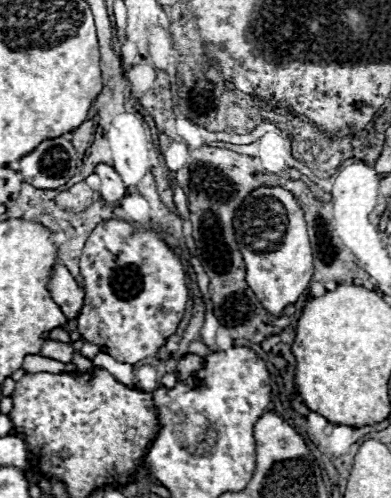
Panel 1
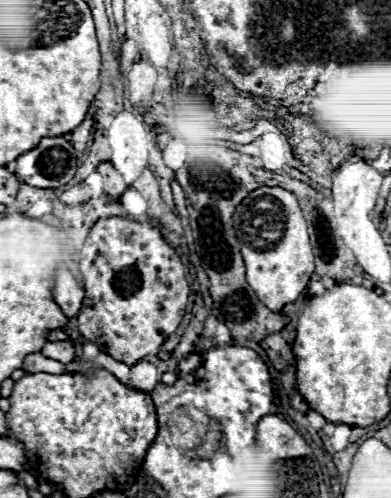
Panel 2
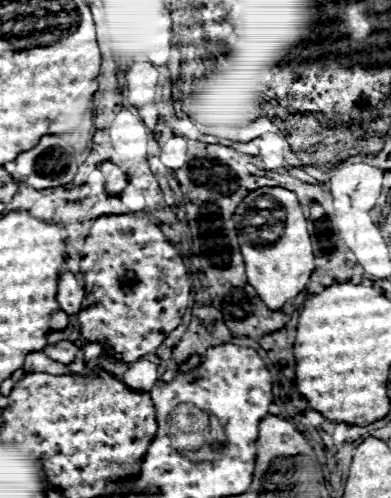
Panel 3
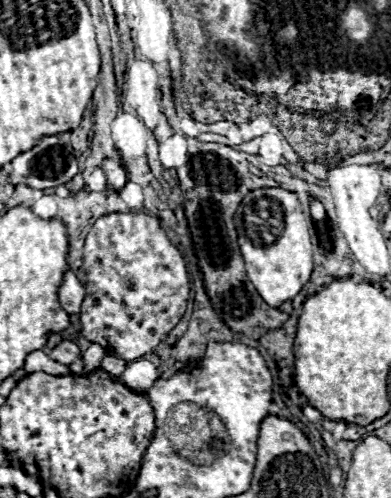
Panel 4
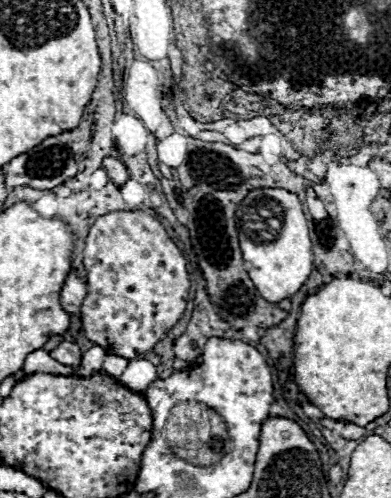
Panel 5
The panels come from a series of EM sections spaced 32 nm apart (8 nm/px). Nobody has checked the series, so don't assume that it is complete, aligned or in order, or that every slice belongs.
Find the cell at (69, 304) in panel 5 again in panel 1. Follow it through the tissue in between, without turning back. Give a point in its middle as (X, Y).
(65, 291)

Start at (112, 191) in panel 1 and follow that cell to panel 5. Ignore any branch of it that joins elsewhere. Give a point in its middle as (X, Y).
(117, 170)

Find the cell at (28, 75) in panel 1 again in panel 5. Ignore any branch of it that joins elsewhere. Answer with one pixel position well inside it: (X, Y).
(23, 68)

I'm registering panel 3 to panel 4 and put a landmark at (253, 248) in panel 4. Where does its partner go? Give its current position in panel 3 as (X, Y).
(253, 248)

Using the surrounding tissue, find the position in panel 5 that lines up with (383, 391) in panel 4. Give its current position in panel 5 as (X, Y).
(383, 391)

